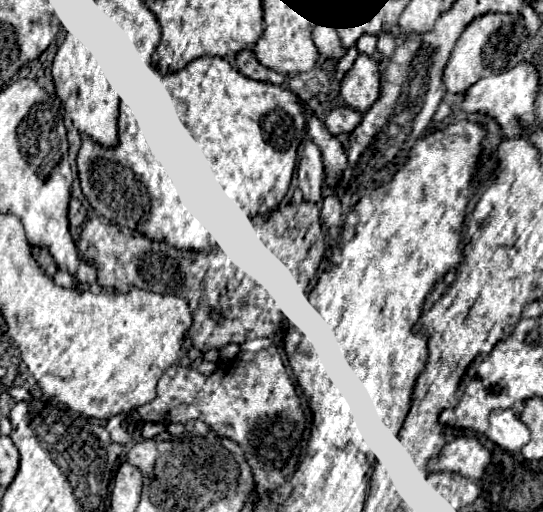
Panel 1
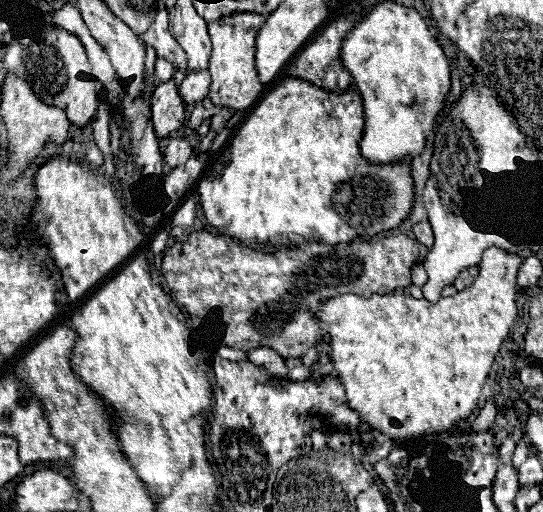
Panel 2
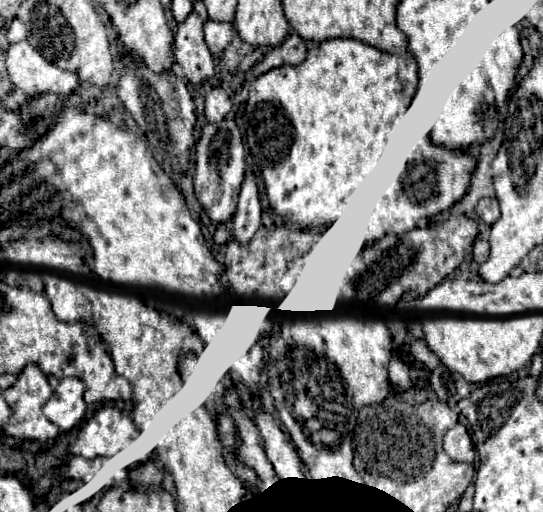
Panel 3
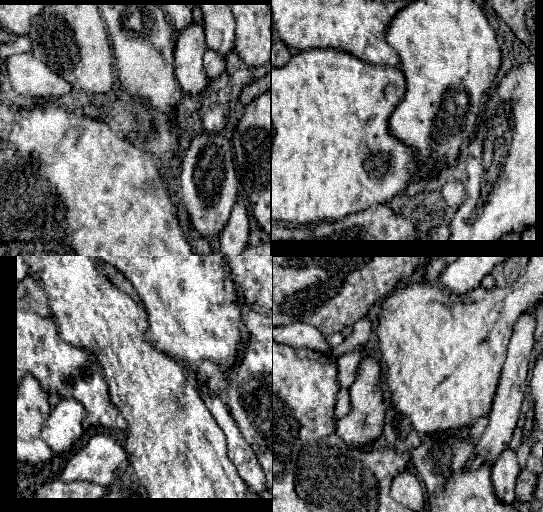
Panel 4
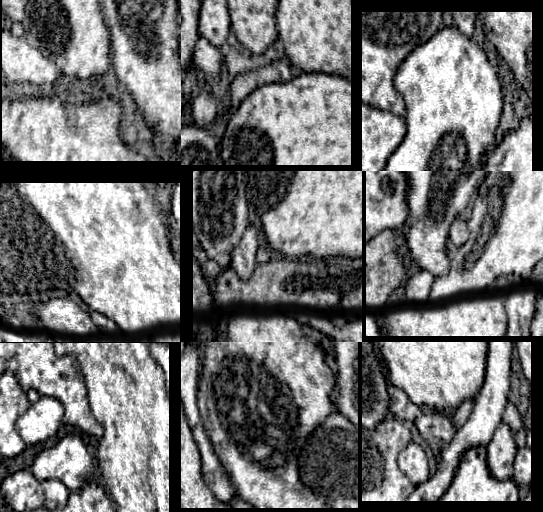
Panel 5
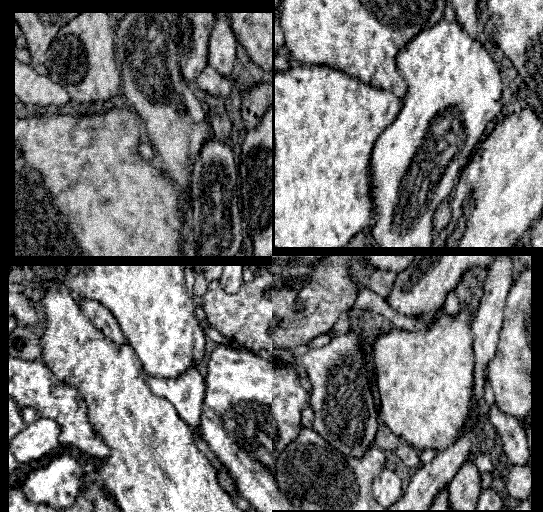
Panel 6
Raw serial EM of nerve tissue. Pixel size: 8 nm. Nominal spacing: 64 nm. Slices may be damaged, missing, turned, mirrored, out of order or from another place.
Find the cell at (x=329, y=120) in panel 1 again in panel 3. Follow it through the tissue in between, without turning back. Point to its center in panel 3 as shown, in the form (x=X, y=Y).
(x=218, y=105)

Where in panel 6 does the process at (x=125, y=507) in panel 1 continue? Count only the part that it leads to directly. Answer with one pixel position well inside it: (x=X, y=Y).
(x=387, y=490)

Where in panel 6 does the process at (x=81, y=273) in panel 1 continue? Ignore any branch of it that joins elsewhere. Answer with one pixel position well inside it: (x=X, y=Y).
(x=454, y=92)

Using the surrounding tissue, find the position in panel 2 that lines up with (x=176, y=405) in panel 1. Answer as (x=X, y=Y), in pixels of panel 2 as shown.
(x=322, y=418)

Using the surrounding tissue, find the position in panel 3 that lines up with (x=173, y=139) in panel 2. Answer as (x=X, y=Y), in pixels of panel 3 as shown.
(x=208, y=95)

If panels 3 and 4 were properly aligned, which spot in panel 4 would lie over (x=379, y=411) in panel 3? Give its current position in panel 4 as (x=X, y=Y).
(x=323, y=447)

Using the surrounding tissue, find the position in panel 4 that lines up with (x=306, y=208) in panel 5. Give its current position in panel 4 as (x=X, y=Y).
(x=282, y=178)

